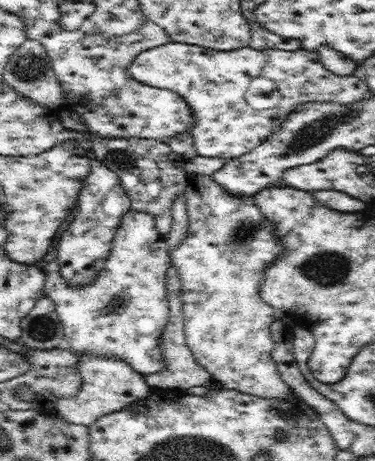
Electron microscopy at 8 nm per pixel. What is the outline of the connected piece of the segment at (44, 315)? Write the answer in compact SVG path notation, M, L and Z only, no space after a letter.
M41 297L35 307L21 319L21 337L19 343L27 349L57 349L65 339L63 325L55 311L55 305L49 297Z

